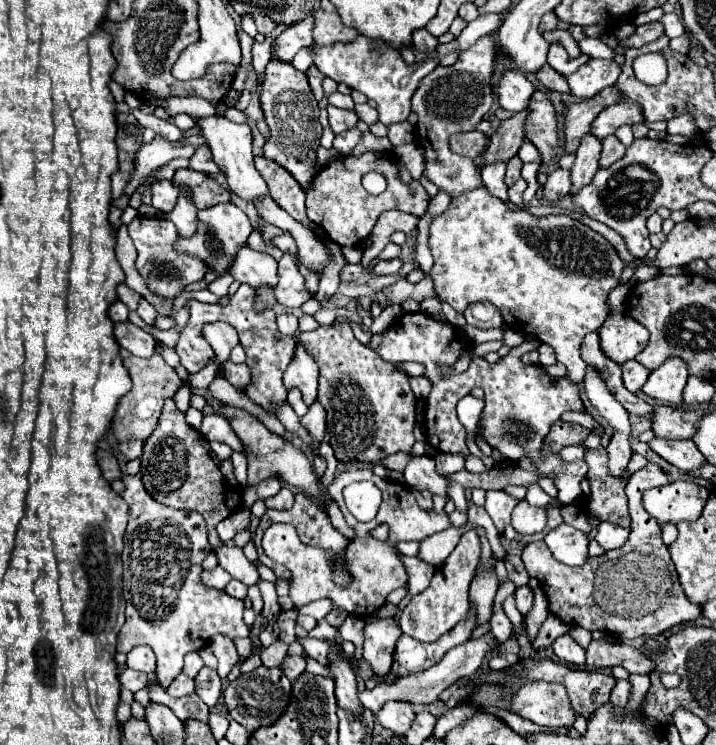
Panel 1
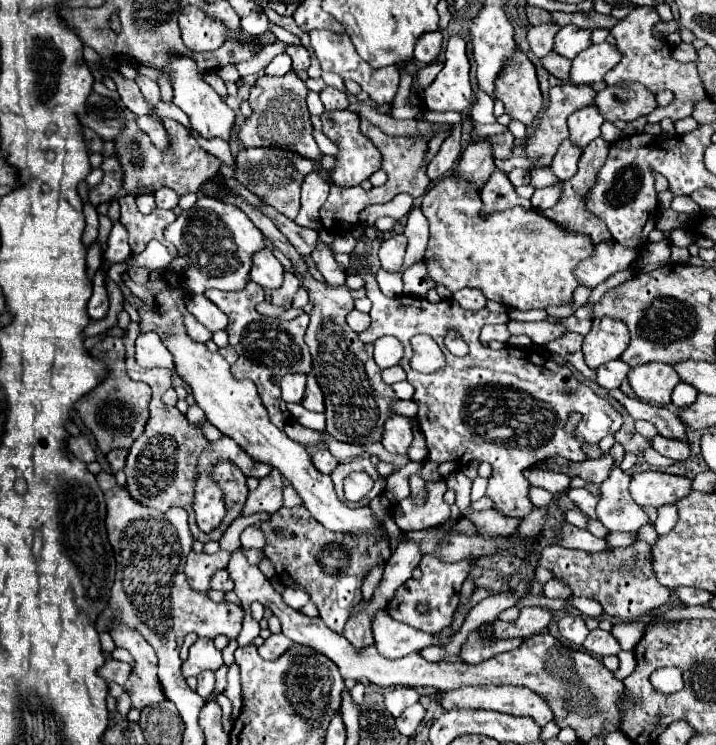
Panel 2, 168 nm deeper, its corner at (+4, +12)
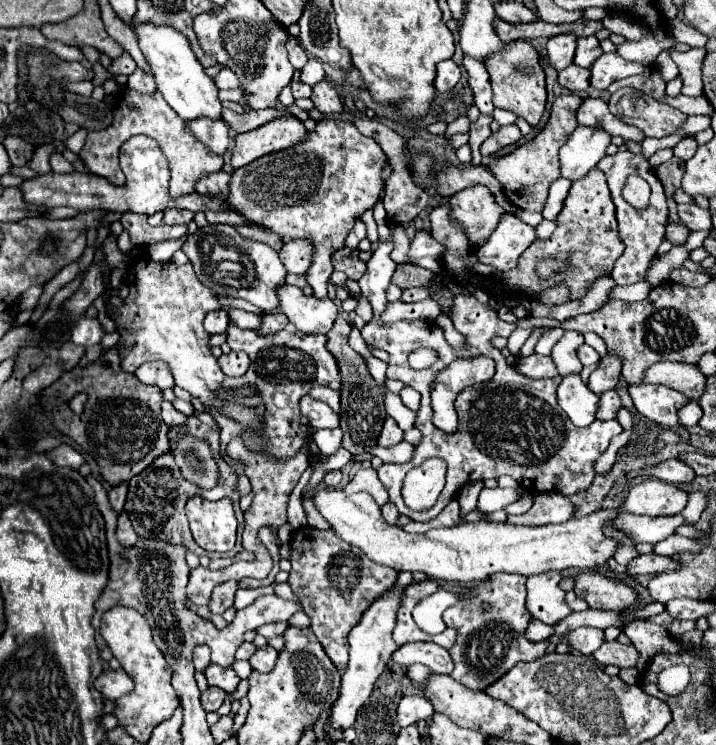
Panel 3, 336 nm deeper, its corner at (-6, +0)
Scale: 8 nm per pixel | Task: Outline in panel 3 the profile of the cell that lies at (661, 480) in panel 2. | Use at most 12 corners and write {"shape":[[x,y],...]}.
{"shape":[[662,480],[632,486],[622,506],[642,516],[682,512],[688,494]]}

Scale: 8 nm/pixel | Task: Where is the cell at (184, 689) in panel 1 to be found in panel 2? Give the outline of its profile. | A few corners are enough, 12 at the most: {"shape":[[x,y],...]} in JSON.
{"shape":[[199,637],[182,664],[182,676],[216,672],[222,652],[208,638]]}

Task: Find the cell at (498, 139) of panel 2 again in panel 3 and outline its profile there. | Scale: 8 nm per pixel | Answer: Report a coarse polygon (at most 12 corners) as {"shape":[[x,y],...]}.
{"shape":[[516,124],[500,126],[480,146],[482,156],[518,142],[522,138]]}

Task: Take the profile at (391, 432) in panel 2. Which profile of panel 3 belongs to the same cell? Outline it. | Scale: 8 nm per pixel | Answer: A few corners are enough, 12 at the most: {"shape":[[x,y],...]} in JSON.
{"shape":[[388,416],[378,444],[394,446],[402,442],[402,430]]}

